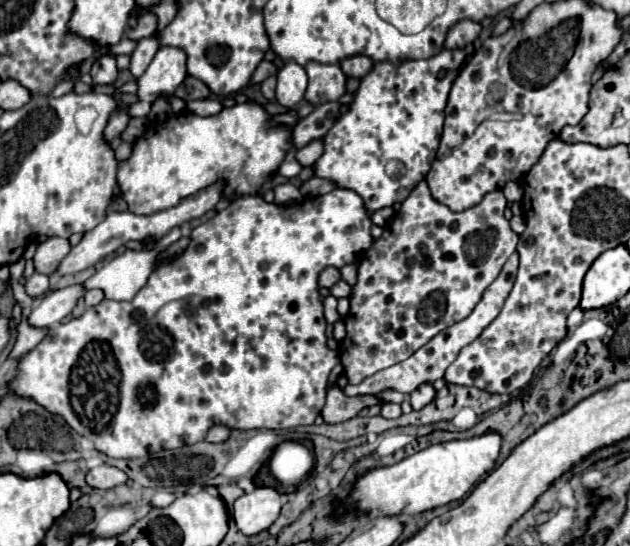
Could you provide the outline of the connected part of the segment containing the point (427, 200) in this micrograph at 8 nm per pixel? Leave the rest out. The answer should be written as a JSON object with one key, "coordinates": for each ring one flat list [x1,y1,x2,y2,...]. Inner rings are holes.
{"coordinates":[[424,181,414,187,410,197,402,203,402,213,384,227,380,239,376,239,358,261,358,281,350,295,350,317,344,319,346,337,338,347,340,363,350,385,358,385,366,377,408,359,434,335,472,313,486,287,498,277,502,265,518,245,518,235,504,217,504,209,506,197,502,191,486,193,478,205,456,213,434,201],[468,255,482,255,482,263,474,263]]}

